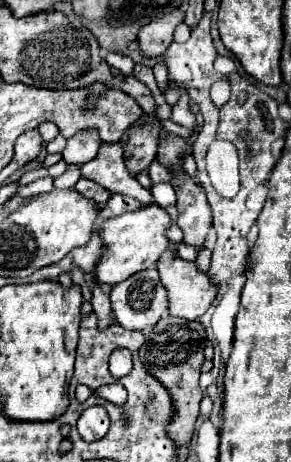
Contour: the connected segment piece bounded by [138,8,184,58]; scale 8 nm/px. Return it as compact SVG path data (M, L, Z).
M180 8L172 10L172 14L166 14L164 18L160 20L154 20L150 22L148 26L140 28L140 34L138 34L138 40L140 40L140 50L146 54L146 56L152 56L152 58L158 58L164 54L164 50L170 46L172 42L172 34L174 34L174 28L178 24L184 22L184 14L180 12Z

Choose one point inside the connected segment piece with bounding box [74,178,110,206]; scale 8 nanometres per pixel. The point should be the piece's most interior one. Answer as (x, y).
(89, 188)

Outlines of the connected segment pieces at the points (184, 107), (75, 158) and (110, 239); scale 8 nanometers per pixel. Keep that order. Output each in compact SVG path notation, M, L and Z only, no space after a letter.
M182 98L174 108L172 108L172 114L170 114L170 120L188 128L188 130L194 130L196 126L196 116L190 112L190 106L188 106L188 100Z
M80 130L80 134L74 134L72 138L68 138L68 144L62 152L62 158L68 164L86 164L90 162L100 148L100 136L96 134L96 130Z
M150 204L150 206L142 206L134 212L122 214L118 218L110 218L102 224L100 228L100 238L106 244L106 252L98 262L96 268L96 280L100 284L118 284L124 278L146 270L146 268L156 268L156 262L160 258L160 254L164 254L164 250L174 248L176 244L168 240L166 230L170 228L172 218L170 214L158 206L158 204Z

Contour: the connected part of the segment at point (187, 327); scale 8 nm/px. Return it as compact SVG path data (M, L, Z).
M176 316L162 318L152 332L146 334L146 342L140 350L140 360L148 368L152 376L156 376L168 390L174 400L176 416L174 422L168 426L168 434L174 438L174 442L180 446L186 446L194 432L194 422L200 414L200 400L202 400L202 388L198 384L200 378L200 366L204 362L204 326L200 320L184 320Z

